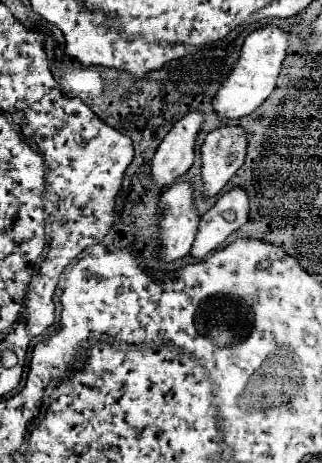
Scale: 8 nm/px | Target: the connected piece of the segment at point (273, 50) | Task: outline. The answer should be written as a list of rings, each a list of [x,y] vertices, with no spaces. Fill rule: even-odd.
[[[273,25],[253,31],[245,39],[239,59],[237,59],[235,67],[231,69],[231,73],[227,75],[227,83],[223,83],[213,97],[213,109],[219,117],[239,119],[239,117],[251,115],[273,93],[277,75],[281,71],[281,63],[287,55],[287,41],[289,41],[289,33],[285,33]]]

